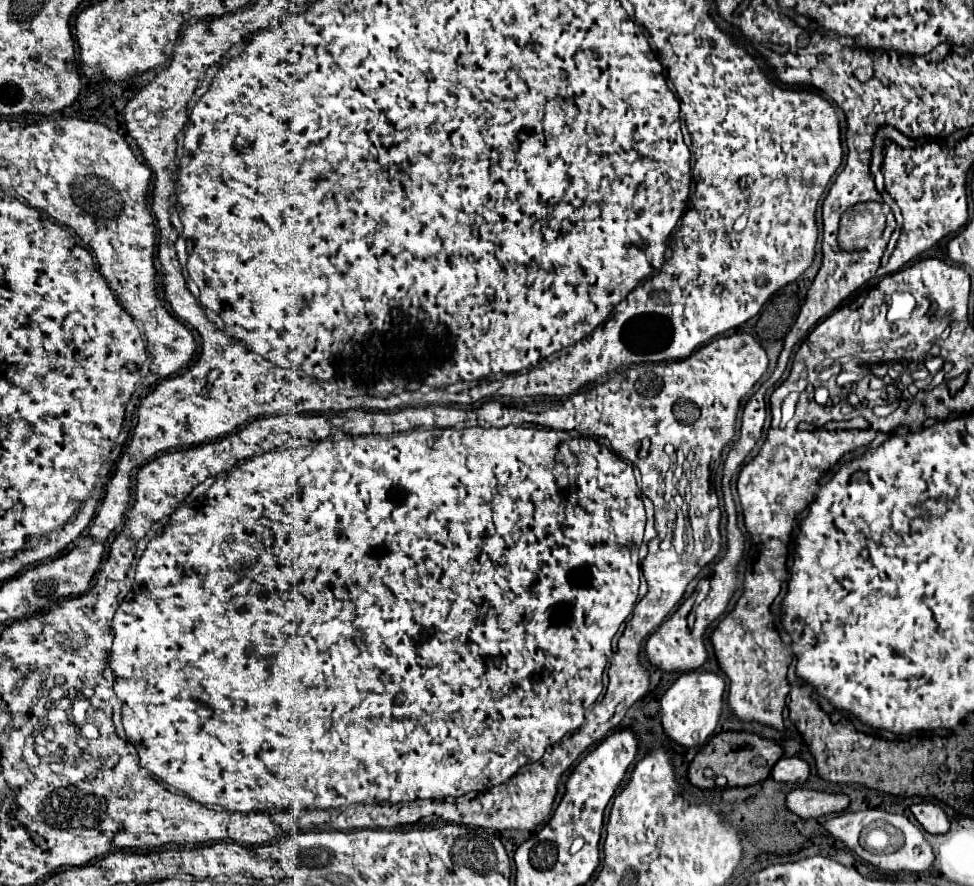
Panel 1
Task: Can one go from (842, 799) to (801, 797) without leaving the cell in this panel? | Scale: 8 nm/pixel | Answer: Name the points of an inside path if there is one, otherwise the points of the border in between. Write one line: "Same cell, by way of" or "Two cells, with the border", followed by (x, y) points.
Same cell, by way of (803, 795)

